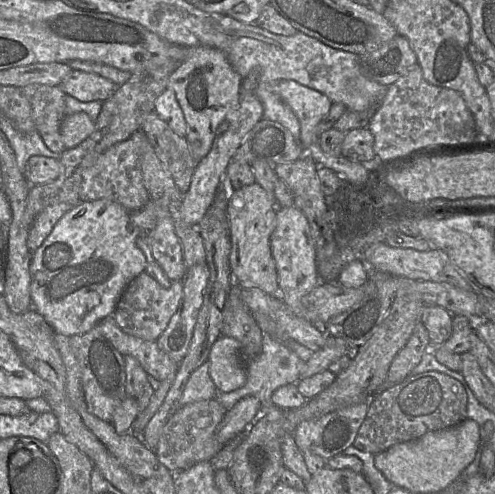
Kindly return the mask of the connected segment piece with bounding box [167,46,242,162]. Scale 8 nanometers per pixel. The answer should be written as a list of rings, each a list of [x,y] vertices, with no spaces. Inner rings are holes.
[[[207,46],[188,48],[188,56],[171,73],[167,88],[175,92],[187,124],[185,139],[188,142],[194,161],[199,162],[209,153],[218,126],[229,112],[238,108],[242,77],[233,69],[226,55],[221,50]]]

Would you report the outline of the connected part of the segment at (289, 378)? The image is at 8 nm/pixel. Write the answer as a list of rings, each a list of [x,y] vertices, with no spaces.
[[[263,333],[262,338],[262,350],[259,355],[253,358],[247,365],[247,380],[246,383],[231,392],[217,393],[217,401],[228,411],[238,401],[244,397],[254,396],[257,397],[262,407],[268,407],[273,405],[271,402],[272,394],[279,387],[297,383],[300,380],[300,373],[302,371],[304,361],[302,361],[292,350],[290,350],[285,344],[271,338],[270,335]]]

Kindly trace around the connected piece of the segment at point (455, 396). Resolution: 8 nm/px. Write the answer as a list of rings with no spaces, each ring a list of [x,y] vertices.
[[[437,371],[409,375],[401,383],[374,397],[353,446],[375,455],[393,445],[415,440],[427,432],[456,426],[467,419],[466,412],[467,394],[458,380]]]

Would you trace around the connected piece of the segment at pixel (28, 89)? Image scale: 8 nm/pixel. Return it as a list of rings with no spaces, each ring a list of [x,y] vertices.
[[[30,84],[20,87],[31,103],[37,131],[45,145],[53,152],[66,150],[60,125],[65,114],[66,93],[59,85]]]

